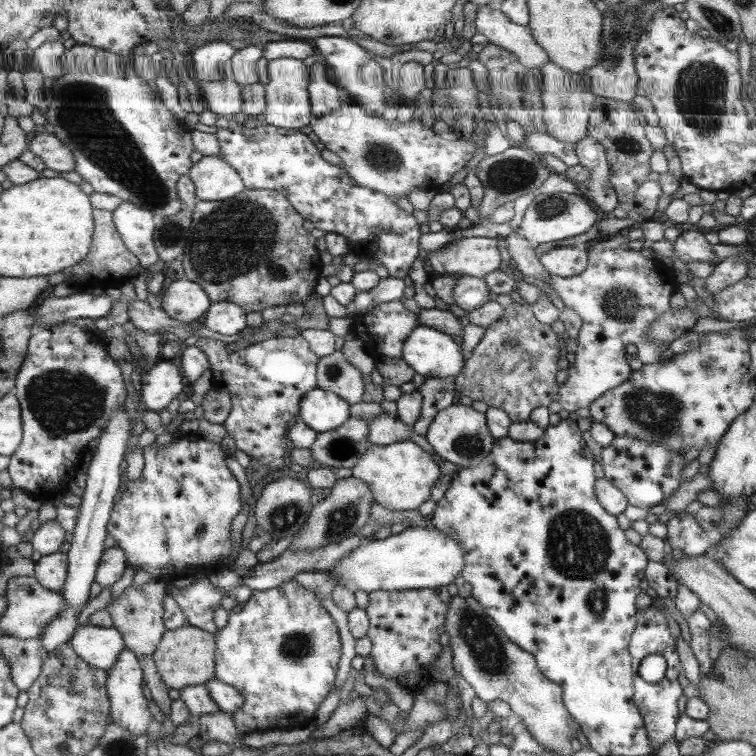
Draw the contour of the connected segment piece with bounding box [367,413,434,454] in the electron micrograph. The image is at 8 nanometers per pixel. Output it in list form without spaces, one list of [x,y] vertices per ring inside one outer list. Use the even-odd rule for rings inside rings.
[[[382,413],[367,422],[367,427],[370,427],[371,446],[387,446],[395,442],[410,441],[417,444],[423,452],[430,454],[434,452],[433,447],[427,443],[426,437],[413,433],[412,428],[403,424],[397,417]]]

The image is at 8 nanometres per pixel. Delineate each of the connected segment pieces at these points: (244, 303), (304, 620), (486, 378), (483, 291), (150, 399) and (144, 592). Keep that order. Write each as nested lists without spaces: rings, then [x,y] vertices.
[[[245,189],[242,193],[239,193],[233,198],[211,202],[198,200],[194,204],[188,236],[186,237],[186,243],[184,244],[179,259],[182,262],[184,270],[183,278],[198,283],[198,285],[206,291],[212,303],[227,301],[240,306],[247,313],[261,311],[263,308],[271,308],[274,306],[285,307],[287,304],[301,304],[303,300],[309,300],[309,298],[315,296],[315,294],[313,294],[313,286],[315,286],[315,280],[319,278],[321,264],[319,264],[319,254],[317,254],[317,250],[315,250],[313,244],[315,244],[315,238],[313,238],[307,230],[303,230],[303,217],[291,206],[285,194],[274,190]]]
[[[295,579],[275,588],[252,590],[247,601],[238,602],[229,610],[227,624],[216,629],[213,635],[217,640],[214,679],[232,686],[243,697],[241,708],[231,713],[237,732],[244,735],[267,729],[291,728],[313,720],[317,704],[333,686],[341,651],[337,627],[313,591],[308,591]]]
[[[513,301],[501,311],[489,326],[484,327],[483,336],[473,348],[471,356],[466,360],[466,368],[454,377],[455,390],[461,396],[466,396],[473,401],[483,402],[487,408],[499,408],[514,422],[527,422],[531,412],[539,406],[547,407],[549,402],[557,401],[557,360],[559,360],[559,338],[551,332],[549,325],[540,323],[534,317],[530,305]]]
[[[458,276],[455,281],[452,297],[453,304],[464,310],[465,313],[478,309],[489,301],[485,280],[473,276]]]
[[[159,359],[145,376],[141,377],[141,401],[150,412],[162,411],[173,398],[183,392],[183,378],[177,365]]]
[[[151,579],[139,589],[129,585],[117,599],[103,608],[111,615],[112,627],[121,634],[123,647],[137,658],[145,655],[152,656],[158,647],[158,642],[162,640],[162,634],[166,632],[167,628],[162,622],[162,598],[165,594],[164,583]]]

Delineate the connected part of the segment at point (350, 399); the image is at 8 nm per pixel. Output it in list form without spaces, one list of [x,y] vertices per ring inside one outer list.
[[[341,351],[319,358],[316,388],[330,391],[351,405],[362,402],[361,374]]]

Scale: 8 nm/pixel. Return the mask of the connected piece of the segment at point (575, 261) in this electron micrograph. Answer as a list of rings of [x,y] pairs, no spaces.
[[[559,246],[538,256],[550,276],[570,277],[580,273],[586,265],[588,253],[583,247]]]

